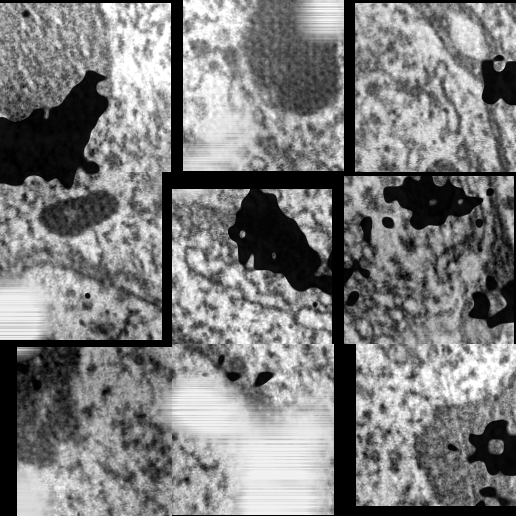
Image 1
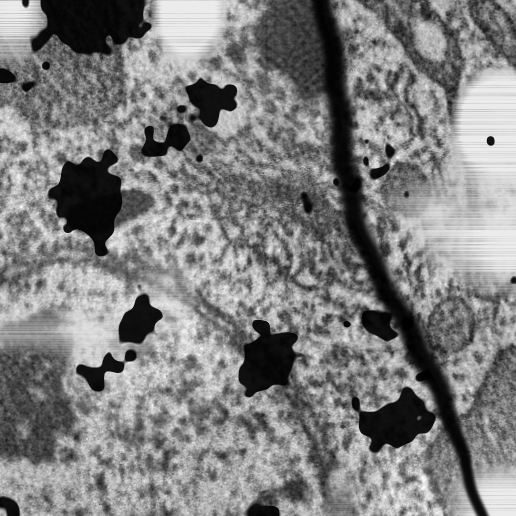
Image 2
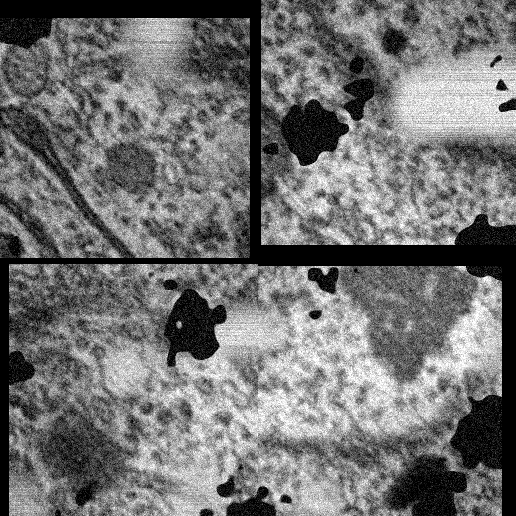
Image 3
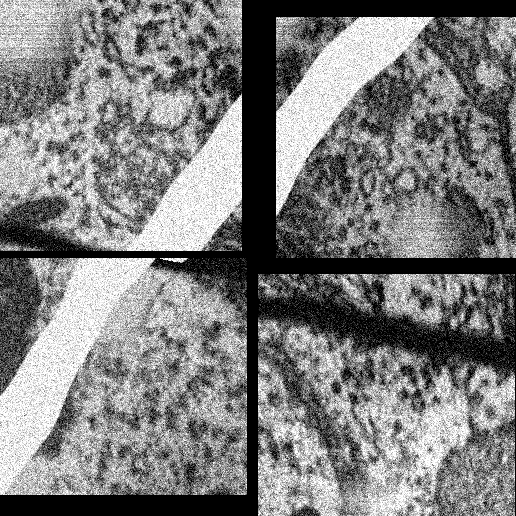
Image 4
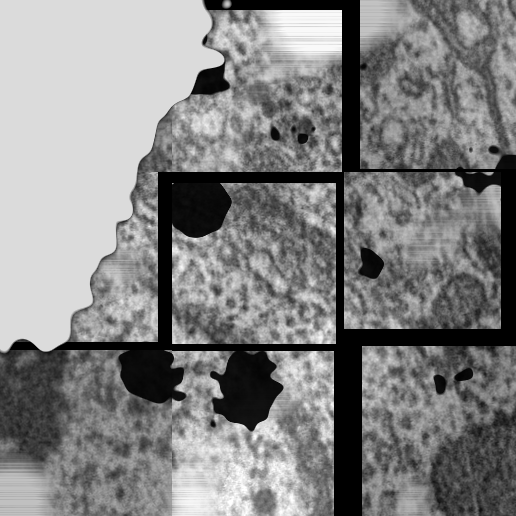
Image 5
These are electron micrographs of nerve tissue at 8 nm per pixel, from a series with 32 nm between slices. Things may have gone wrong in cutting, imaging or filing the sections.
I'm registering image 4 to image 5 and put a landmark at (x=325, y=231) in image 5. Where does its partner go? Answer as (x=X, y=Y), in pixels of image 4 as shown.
(x=338, y=285)

